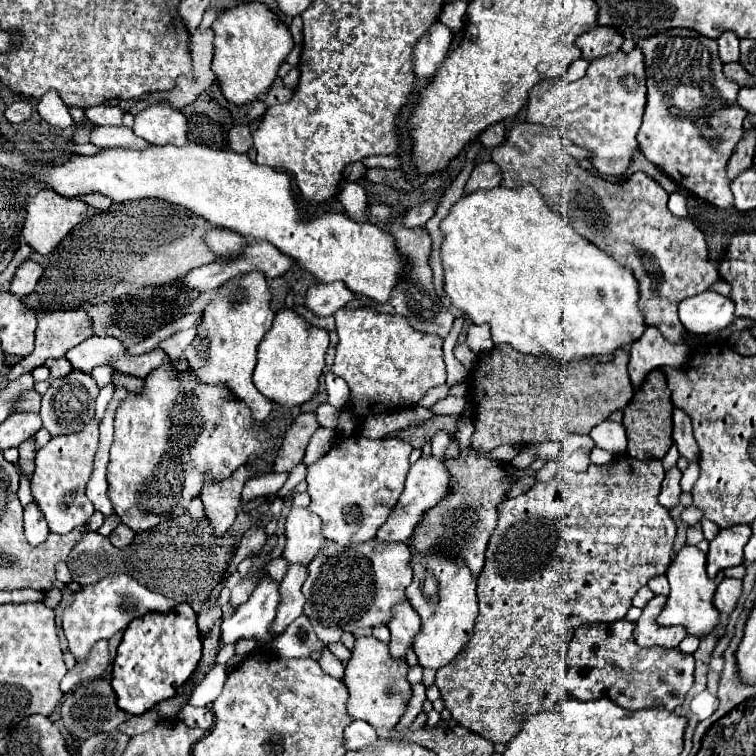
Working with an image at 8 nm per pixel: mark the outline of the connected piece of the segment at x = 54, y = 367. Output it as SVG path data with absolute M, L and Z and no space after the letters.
M47 359L45 367L51 371L51 379L65 377L65 375L69 375L73 371L73 367L71 367L71 363L67 359Z

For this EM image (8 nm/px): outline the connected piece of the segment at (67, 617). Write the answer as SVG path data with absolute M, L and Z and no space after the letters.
M113 573L97 583L83 585L73 593L71 605L63 611L63 631L75 661L83 661L89 657L91 647L99 639L111 639L117 631L125 631L133 619L139 619L147 613L171 613L173 609L175 603L171 599L149 591L125 573Z

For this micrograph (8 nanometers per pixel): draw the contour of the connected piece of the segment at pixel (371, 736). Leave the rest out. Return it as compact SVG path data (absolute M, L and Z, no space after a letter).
M353 721L345 729L345 747L347 749L363 749L373 745L377 739L375 729L367 721Z

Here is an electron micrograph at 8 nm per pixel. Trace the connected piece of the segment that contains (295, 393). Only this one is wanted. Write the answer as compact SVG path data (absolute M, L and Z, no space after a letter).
M283 309L275 315L273 327L267 331L259 343L257 365L253 373L253 383L269 401L283 405L285 409L297 407L309 401L319 387L319 377L325 367L325 353L329 347L329 335L325 329L309 325L291 309Z

